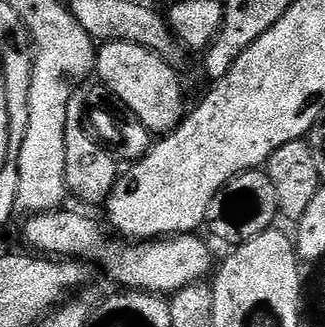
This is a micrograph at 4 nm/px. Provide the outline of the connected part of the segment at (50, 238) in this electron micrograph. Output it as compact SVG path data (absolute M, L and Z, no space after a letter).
M64 211L38 212L25 219L28 221L24 224L24 240L30 247L37 248L32 250L52 258L75 258L93 265L101 264L105 274L120 283L117 285L128 290L157 294L171 294L191 284L199 284L207 277L204 275L208 271L213 271L212 256L208 253L209 241L199 240L199 235L129 242L115 235L107 236L103 223L100 225L80 212Z

